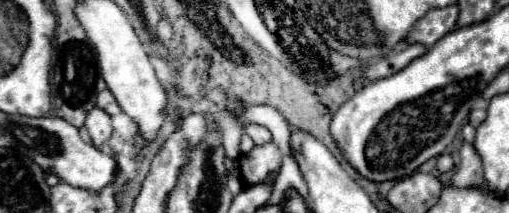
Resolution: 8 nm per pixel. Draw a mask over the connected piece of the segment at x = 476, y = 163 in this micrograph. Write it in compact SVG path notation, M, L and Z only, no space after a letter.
M462 143L460 147L460 165L452 177L452 187L474 187L484 181L484 171L480 163L480 155L472 143Z

